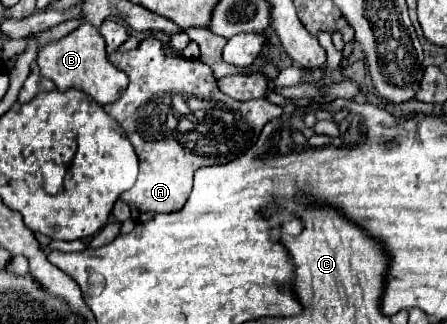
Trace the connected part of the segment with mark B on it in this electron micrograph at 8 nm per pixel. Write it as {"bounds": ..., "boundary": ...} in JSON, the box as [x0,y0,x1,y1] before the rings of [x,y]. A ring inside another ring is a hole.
{"bounds":[36,23,128,105],"boundary":[[[88,23],[80,25],[64,39],[44,45],[38,53],[36,63],[40,67],[40,75],[44,75],[46,79],[52,79],[56,83],[56,89],[60,89],[60,91],[66,91],[70,87],[82,89],[100,105],[118,101],[128,87],[128,75],[108,61],[104,37],[98,33],[96,27],[92,27]]]}

